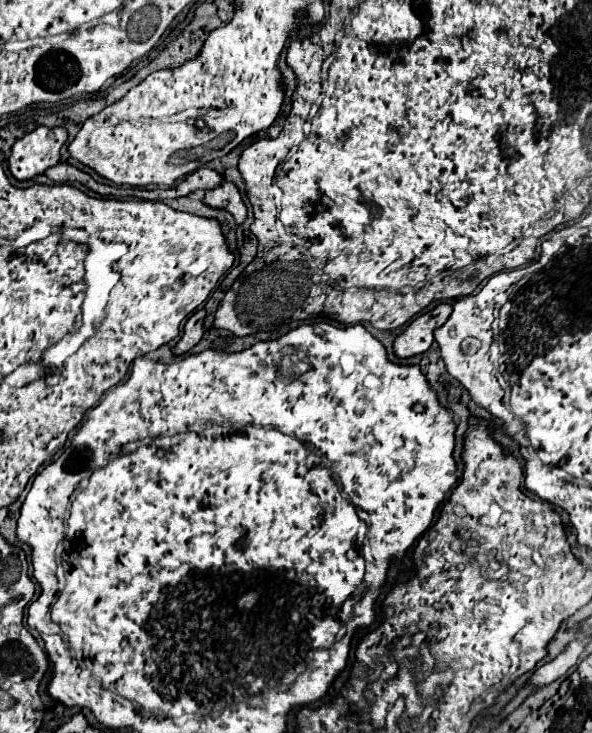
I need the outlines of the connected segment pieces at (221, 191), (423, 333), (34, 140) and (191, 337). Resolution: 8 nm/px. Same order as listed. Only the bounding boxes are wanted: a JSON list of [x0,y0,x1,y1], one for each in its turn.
[[203,182,247,226],[393,302,451,358],[7,126,67,180],[173,308,205,356]]

